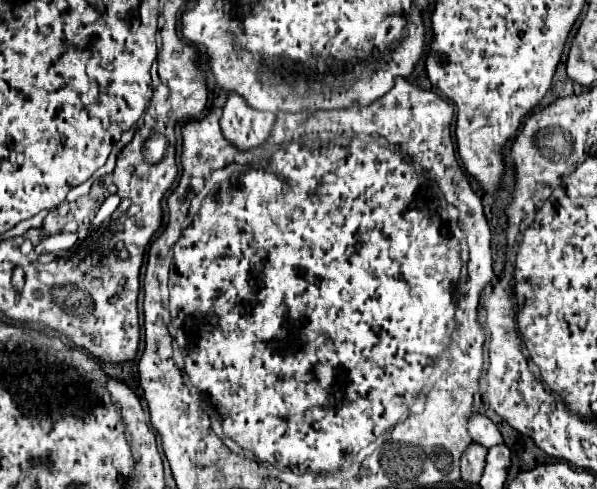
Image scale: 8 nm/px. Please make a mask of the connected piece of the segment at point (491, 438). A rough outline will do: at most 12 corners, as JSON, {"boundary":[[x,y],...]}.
{"boundary":[[487,416],[467,422],[471,438],[491,448],[503,444],[501,432]]}

